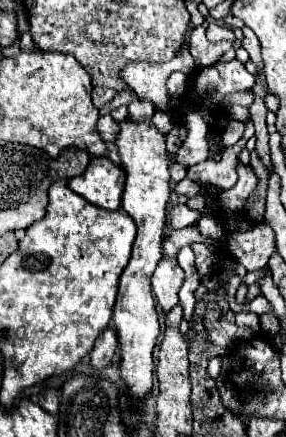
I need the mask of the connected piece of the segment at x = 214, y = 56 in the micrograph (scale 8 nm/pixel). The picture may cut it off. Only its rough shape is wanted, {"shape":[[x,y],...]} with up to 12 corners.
{"shape":[[194,27],[190,53],[198,67],[210,67],[230,41],[210,43],[204,27]]}

